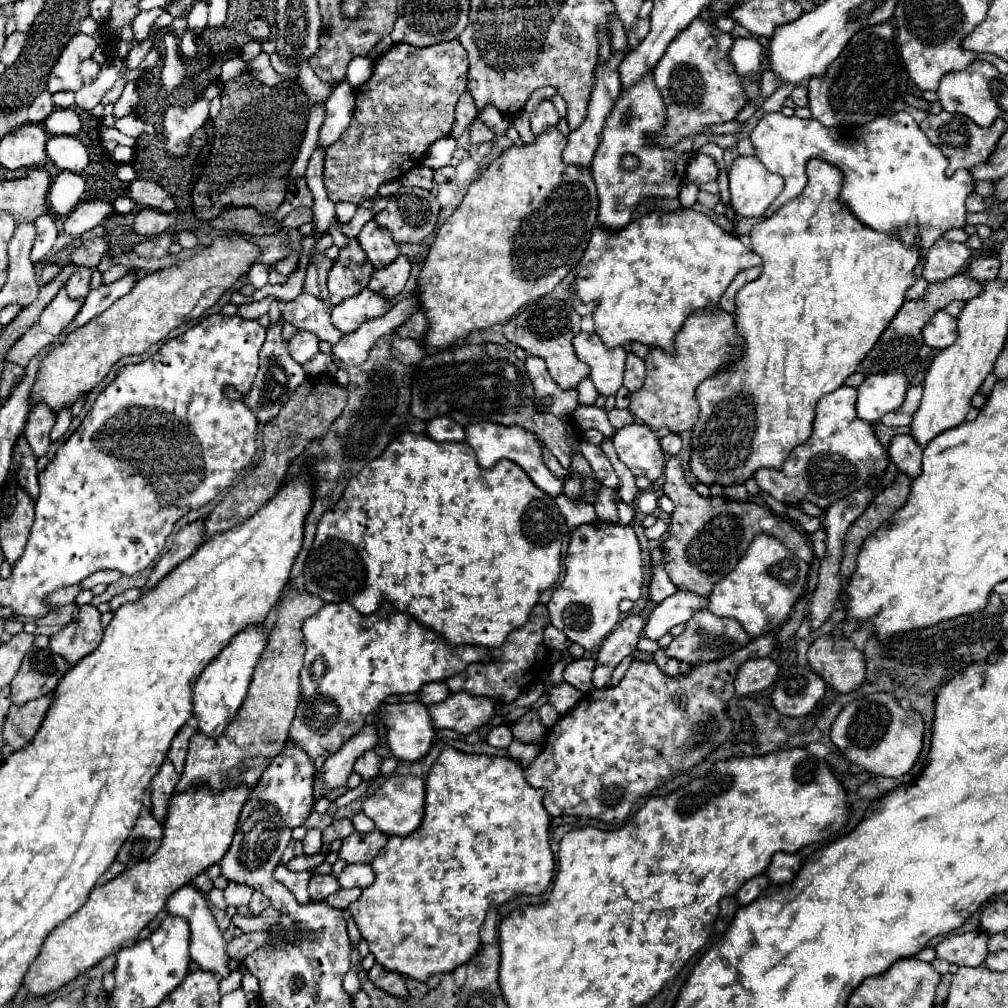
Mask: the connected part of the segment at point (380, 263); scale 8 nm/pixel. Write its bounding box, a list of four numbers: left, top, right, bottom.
[357,221,399,269]

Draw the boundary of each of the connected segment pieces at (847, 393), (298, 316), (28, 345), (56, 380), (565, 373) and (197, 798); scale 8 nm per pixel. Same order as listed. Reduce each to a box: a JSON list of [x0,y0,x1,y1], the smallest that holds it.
[[755,385,889,509],[279,295,343,345],[7,287,83,367],[31,233,261,413],[503,297,589,389],[23,783,251,993]]

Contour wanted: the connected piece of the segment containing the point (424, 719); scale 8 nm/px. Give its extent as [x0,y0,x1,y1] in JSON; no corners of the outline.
[379,701,435,763]

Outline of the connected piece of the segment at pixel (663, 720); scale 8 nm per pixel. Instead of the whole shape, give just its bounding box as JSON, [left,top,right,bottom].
[525,631,775,823]

